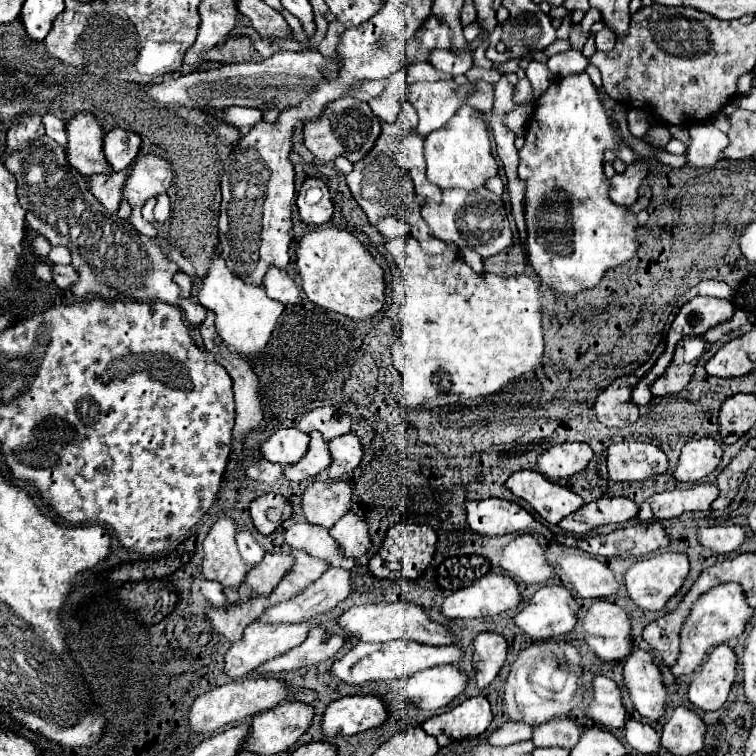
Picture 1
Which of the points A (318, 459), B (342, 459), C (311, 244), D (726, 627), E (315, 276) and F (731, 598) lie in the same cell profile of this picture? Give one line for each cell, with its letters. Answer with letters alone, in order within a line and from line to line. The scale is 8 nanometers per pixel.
A
B
C E
D F

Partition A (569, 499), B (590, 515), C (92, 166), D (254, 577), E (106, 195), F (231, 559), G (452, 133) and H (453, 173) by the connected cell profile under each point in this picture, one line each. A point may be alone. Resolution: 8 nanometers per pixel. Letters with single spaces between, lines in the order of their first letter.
A
B
C
D
E
F
G H

